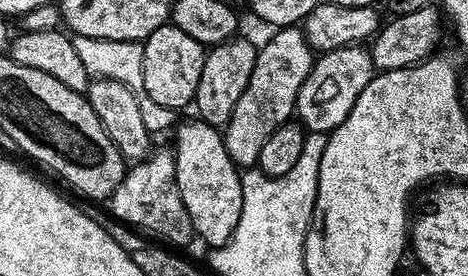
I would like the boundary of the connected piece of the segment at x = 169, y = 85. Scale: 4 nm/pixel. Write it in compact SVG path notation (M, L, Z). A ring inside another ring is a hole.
M168 21L153 29L143 45L143 91L157 105L180 109L190 108L195 101L197 81L201 81L201 65L205 54L204 44L193 41L185 29L177 29Z

